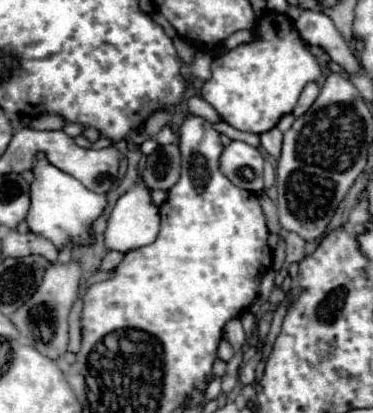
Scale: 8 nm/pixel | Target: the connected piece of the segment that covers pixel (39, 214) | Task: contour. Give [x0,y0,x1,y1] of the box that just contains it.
[27,153,107,251]

